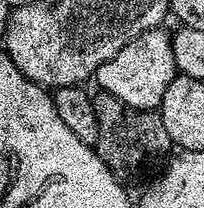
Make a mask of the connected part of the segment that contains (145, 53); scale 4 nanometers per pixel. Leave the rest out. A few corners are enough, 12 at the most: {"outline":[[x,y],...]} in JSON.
{"outline":[[148,29],[95,74],[96,88],[156,110],[178,76],[173,39]]}

